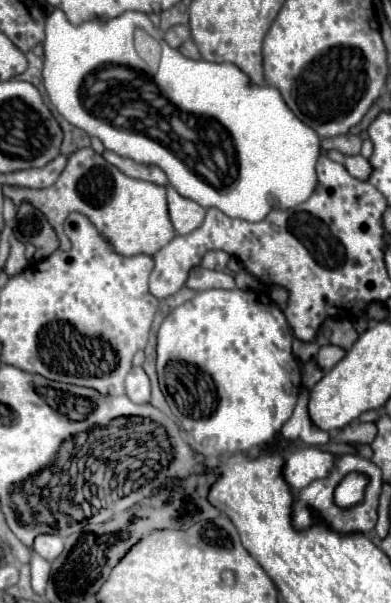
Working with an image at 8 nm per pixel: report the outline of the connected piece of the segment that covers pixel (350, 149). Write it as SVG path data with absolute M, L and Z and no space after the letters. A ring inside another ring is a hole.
M339 135L339 137L329 137L329 139L323 139L321 141L321 147L325 151L331 151L331 149L337 149L341 151L343 155L359 155L361 153L361 139L357 135Z

